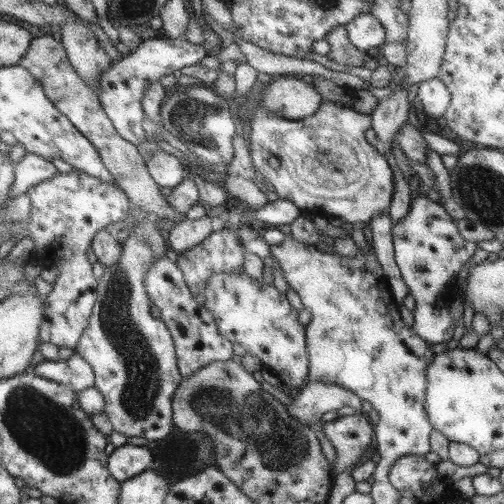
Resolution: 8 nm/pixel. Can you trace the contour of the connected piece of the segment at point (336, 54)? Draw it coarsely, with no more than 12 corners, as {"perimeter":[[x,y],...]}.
{"perimeter":[[345,26],[333,29],[323,40],[327,57],[348,66],[371,62],[365,51],[348,39]]}

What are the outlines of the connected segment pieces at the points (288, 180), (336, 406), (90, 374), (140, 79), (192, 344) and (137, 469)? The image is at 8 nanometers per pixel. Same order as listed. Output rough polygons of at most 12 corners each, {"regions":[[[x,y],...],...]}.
{"regions":[[[324,101],[245,125],[272,197],[353,225],[389,209],[371,115]],[[313,380],[293,392],[290,416],[312,426],[324,413],[362,401],[343,386]],[[75,350],[33,368],[77,393],[95,385],[92,365]],[[145,39],[99,76],[97,96],[117,133],[136,146],[146,87],[198,64],[204,46]],[[171,255],[145,272],[149,300],[174,339],[184,379],[232,358],[212,311]],[[126,444],[110,449],[108,472],[121,484],[144,473],[152,452]]]}

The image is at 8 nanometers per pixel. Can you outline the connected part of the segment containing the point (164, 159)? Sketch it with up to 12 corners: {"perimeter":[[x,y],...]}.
{"perimeter":[[158,149],[147,163],[156,184],[171,189],[186,178],[180,159]]}

